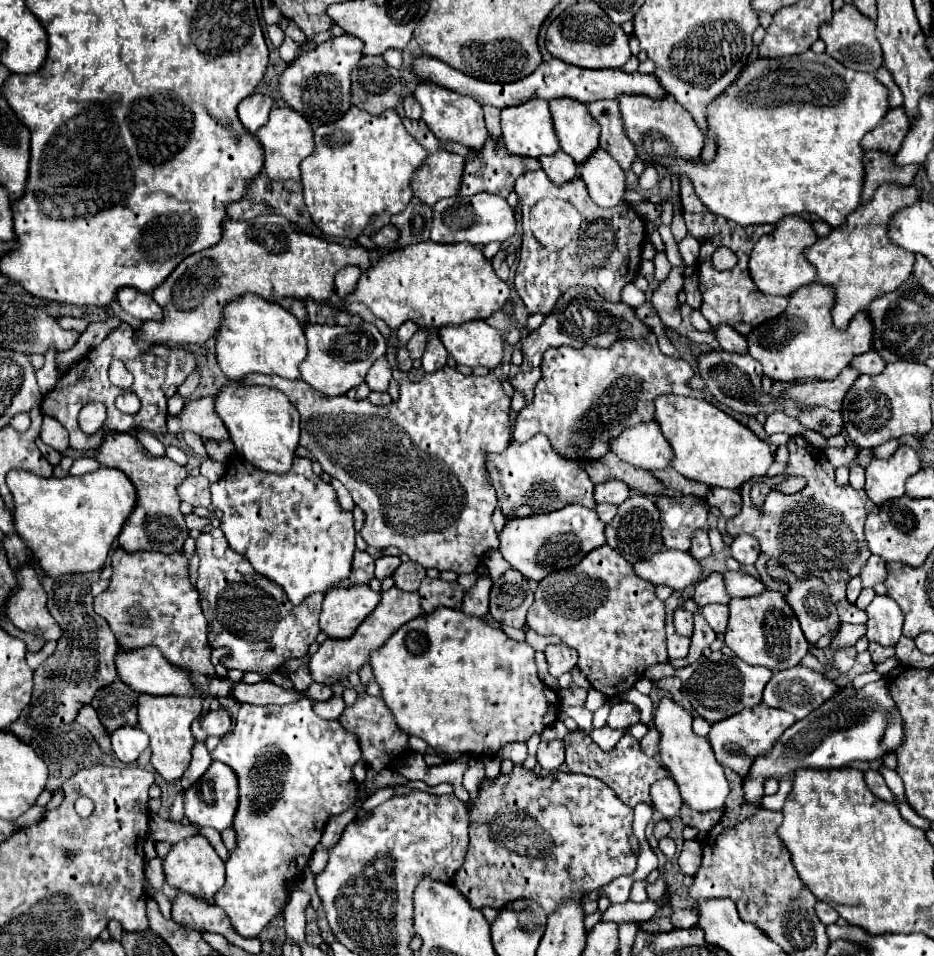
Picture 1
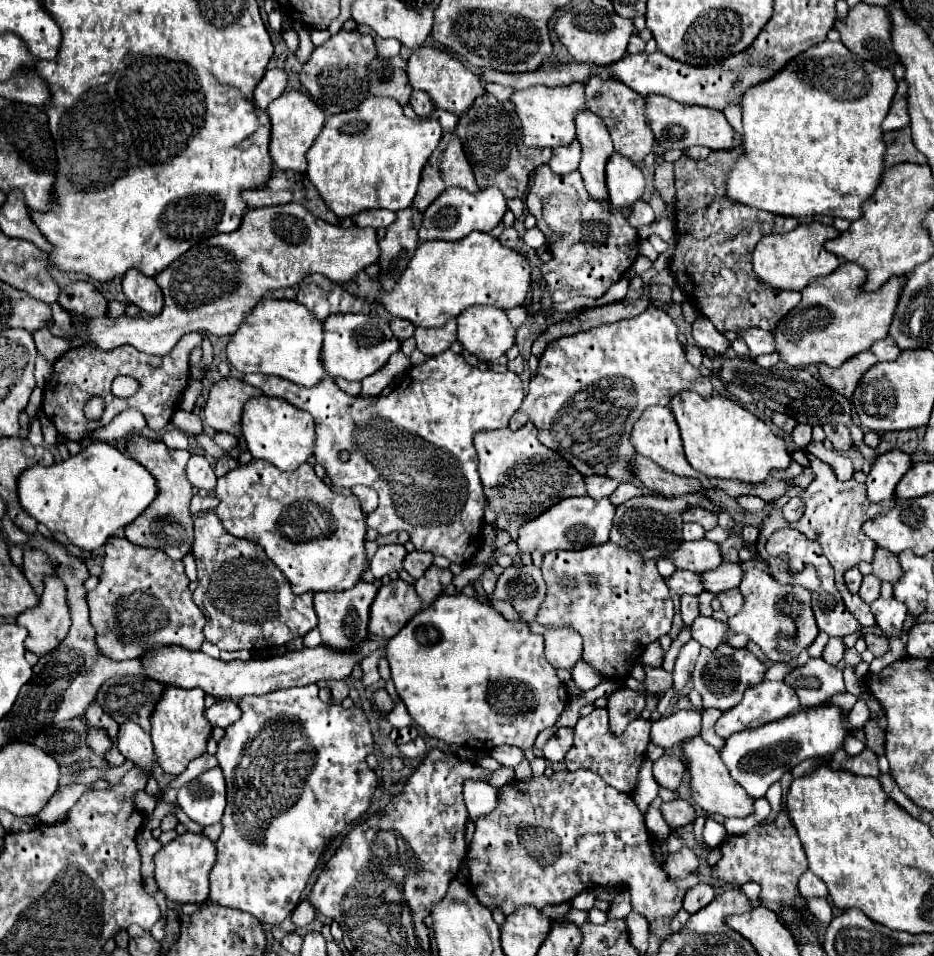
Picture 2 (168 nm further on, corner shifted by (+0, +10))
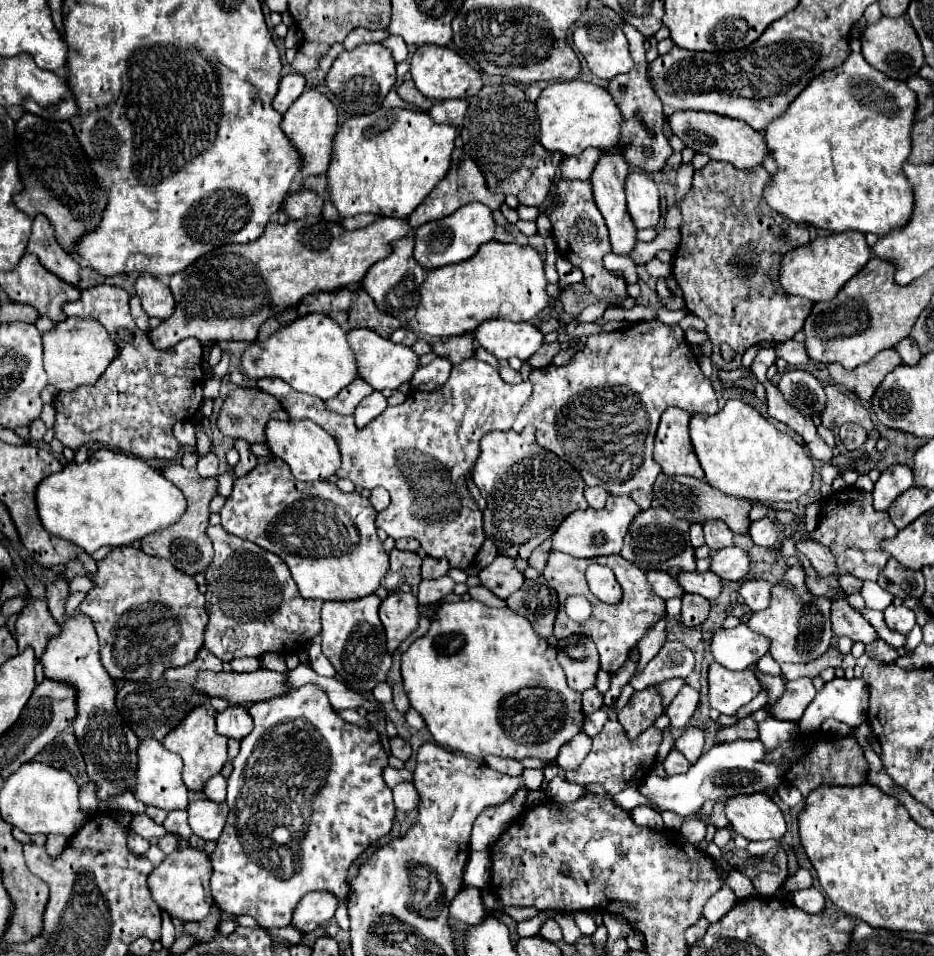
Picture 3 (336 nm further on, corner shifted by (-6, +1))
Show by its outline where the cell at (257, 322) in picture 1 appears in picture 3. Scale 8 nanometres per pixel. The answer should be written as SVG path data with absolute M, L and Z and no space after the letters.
M323 313L297 317L293 323L277 329L269 339L251 343L241 355L243 373L251 379L279 377L295 391L315 395L323 401L335 397L345 385L355 379L355 357L347 347L345 331Z

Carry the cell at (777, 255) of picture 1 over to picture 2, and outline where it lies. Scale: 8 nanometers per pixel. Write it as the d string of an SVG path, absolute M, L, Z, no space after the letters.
M819 222L799 224L795 230L787 234L769 234L759 240L753 252L753 270L757 276L779 290L803 290L813 278L829 276L829 272L837 270L841 260L825 250L825 242L839 236L839 230L833 226L825 226Z

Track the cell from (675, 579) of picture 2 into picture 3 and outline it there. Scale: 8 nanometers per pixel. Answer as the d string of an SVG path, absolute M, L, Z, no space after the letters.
M651 571L647 573L647 579L651 581L655 593L663 599L671 599L671 597L683 597L685 591L679 585L679 581L675 577L671 577L667 571Z

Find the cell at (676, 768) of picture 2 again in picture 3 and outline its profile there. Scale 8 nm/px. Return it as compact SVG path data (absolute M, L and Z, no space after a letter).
M671 751L667 755L667 759L663 761L663 767L665 767L667 775L681 775L681 773L687 773L691 763L679 751Z

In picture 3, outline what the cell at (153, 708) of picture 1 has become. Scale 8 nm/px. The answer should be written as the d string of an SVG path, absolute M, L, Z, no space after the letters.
M205 705L191 709L191 713L179 723L179 727L175 727L173 731L169 731L165 735L163 747L181 755L181 759L183 759L183 783L189 791L201 791L203 783L209 777L217 775L227 761L227 739L215 733L215 717L209 715Z

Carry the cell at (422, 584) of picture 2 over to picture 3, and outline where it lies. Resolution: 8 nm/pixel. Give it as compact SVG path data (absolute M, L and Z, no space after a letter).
M439 577L439 579L433 579L433 581L421 581L419 583L419 605L431 605L431 603L437 603L439 599L443 599L445 595L453 593L453 587L455 587L455 581L451 577Z

